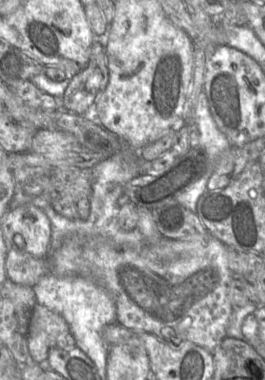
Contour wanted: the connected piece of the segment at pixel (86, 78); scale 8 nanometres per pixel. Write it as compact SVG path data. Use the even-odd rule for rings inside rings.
M94 41L86 66L74 74L62 96L62 107L83 114L105 89L109 80L105 47Z

